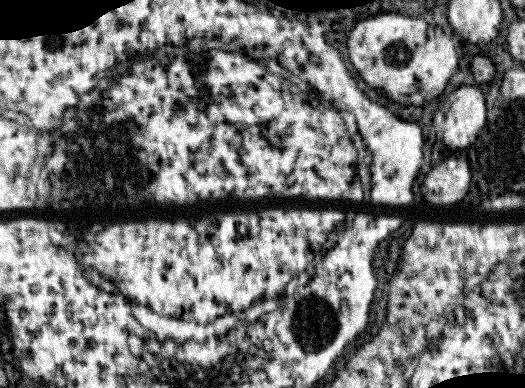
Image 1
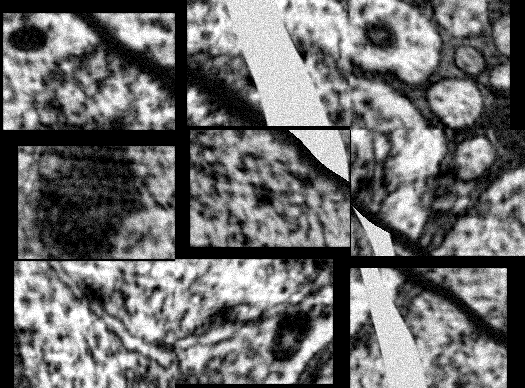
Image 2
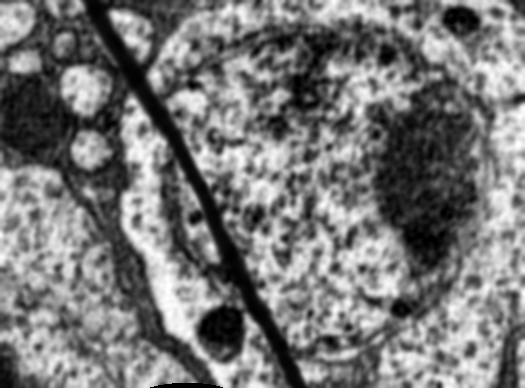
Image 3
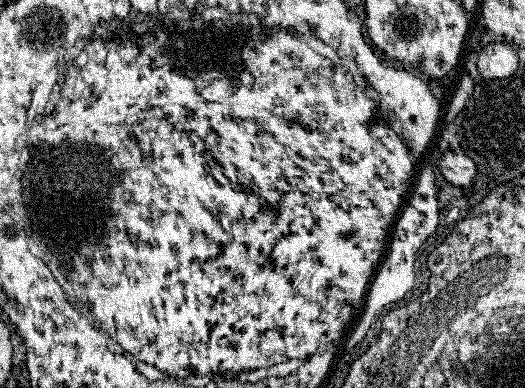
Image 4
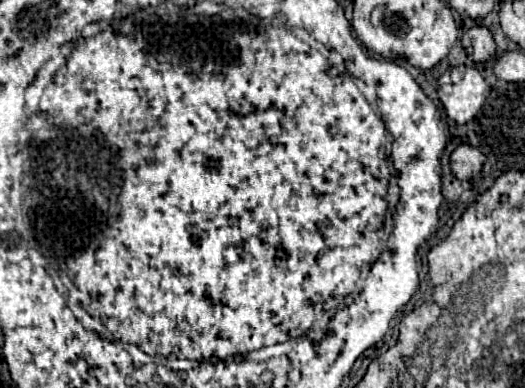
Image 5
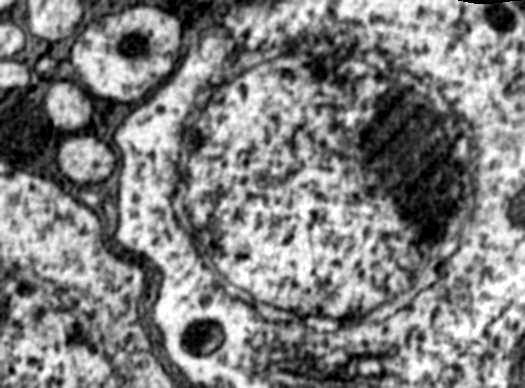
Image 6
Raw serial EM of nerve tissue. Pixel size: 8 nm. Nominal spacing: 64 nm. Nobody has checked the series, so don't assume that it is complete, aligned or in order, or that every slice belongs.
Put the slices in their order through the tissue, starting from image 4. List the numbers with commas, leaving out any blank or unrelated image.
4, 5, 2, 3, 1, 6

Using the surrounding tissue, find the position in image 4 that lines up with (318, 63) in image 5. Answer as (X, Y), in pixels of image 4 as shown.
(329, 76)

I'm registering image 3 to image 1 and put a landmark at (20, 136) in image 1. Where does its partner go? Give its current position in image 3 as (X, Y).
(501, 121)

